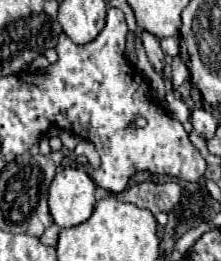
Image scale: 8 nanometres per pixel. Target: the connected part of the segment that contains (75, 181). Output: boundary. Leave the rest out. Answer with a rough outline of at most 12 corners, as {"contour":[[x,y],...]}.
{"contour":[[59,169],[49,211],[59,227],[87,221],[95,183],[83,169]]}

